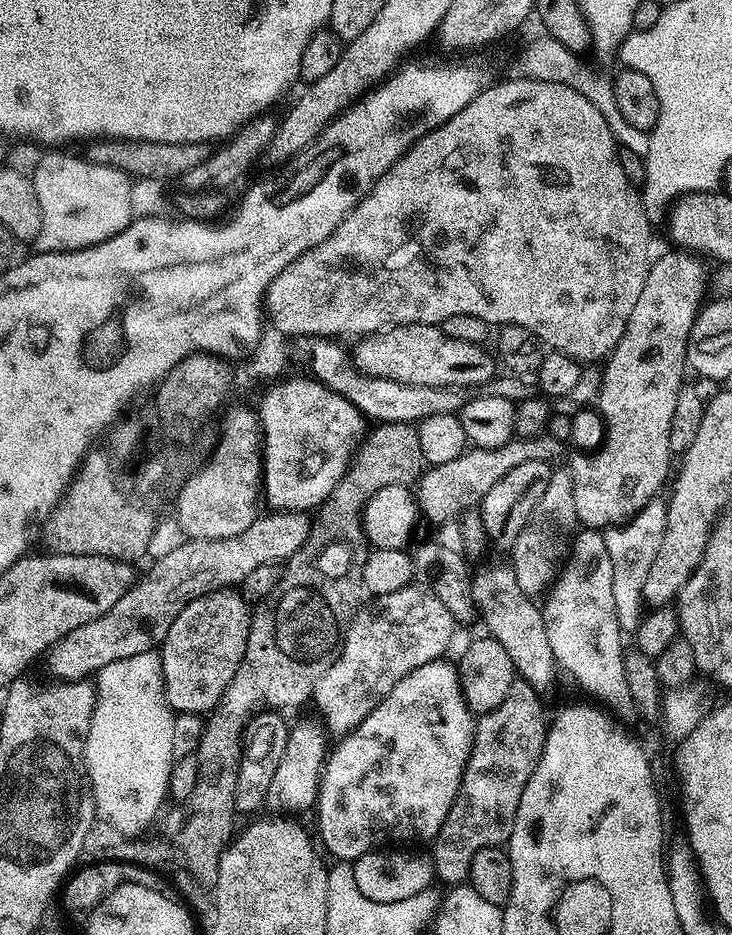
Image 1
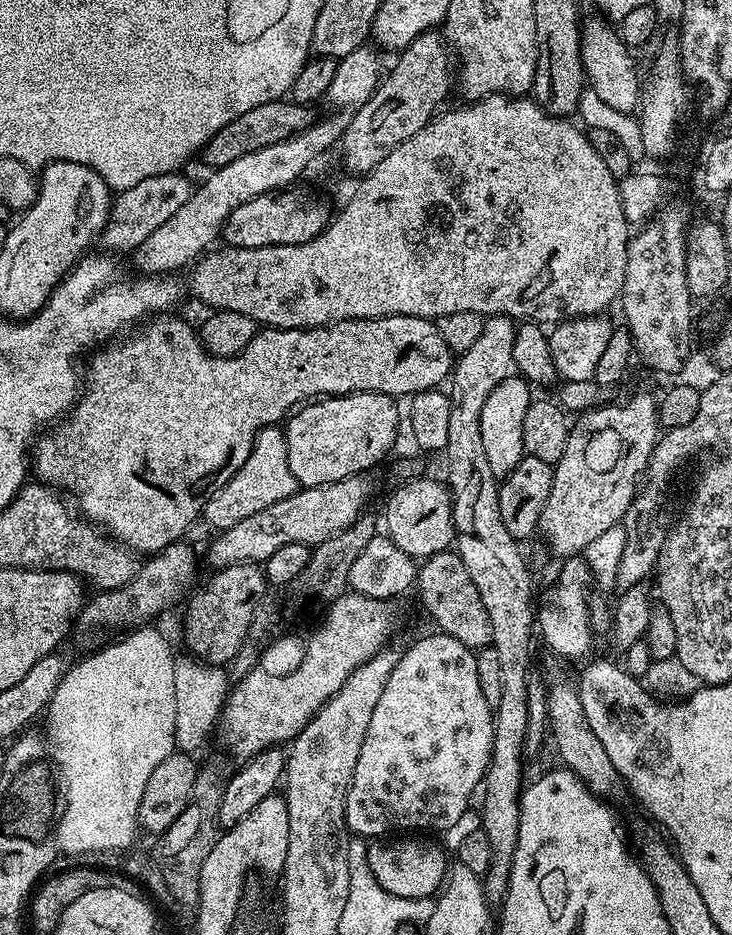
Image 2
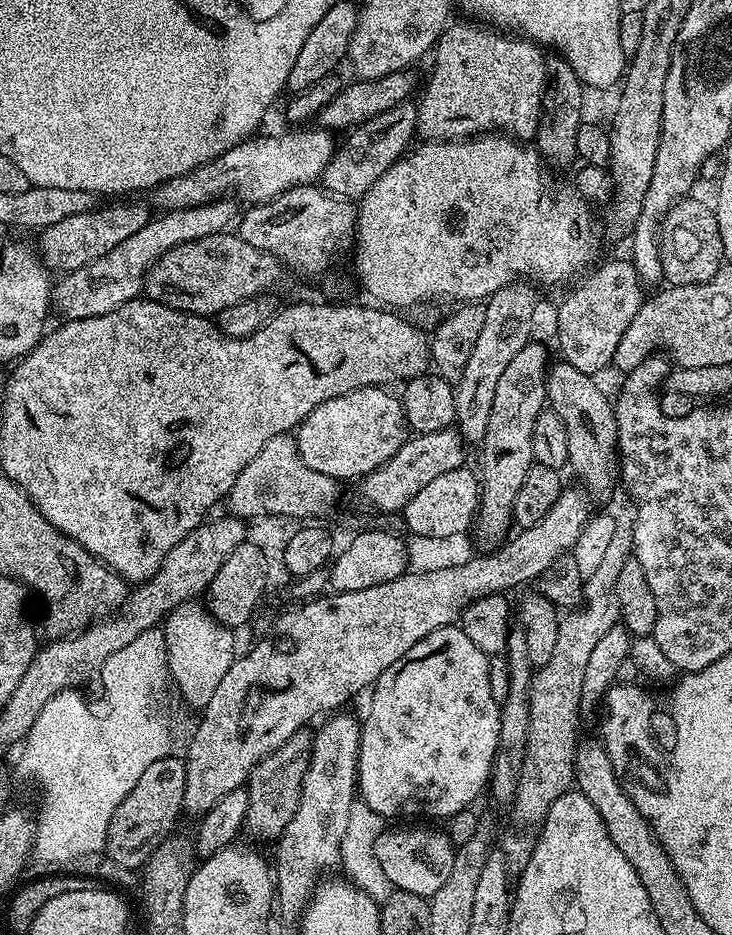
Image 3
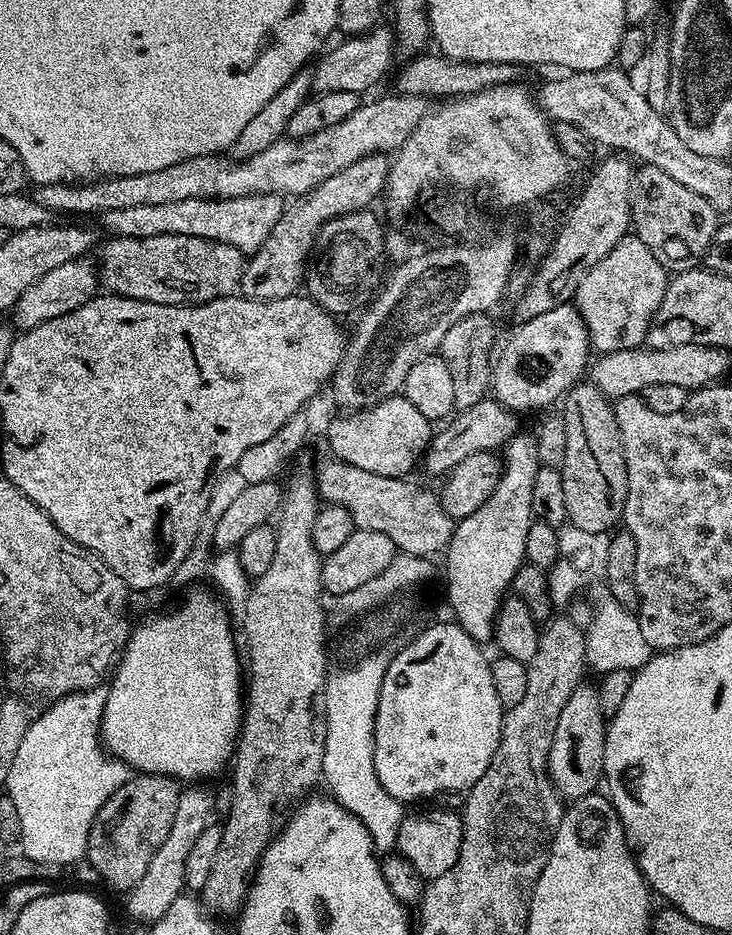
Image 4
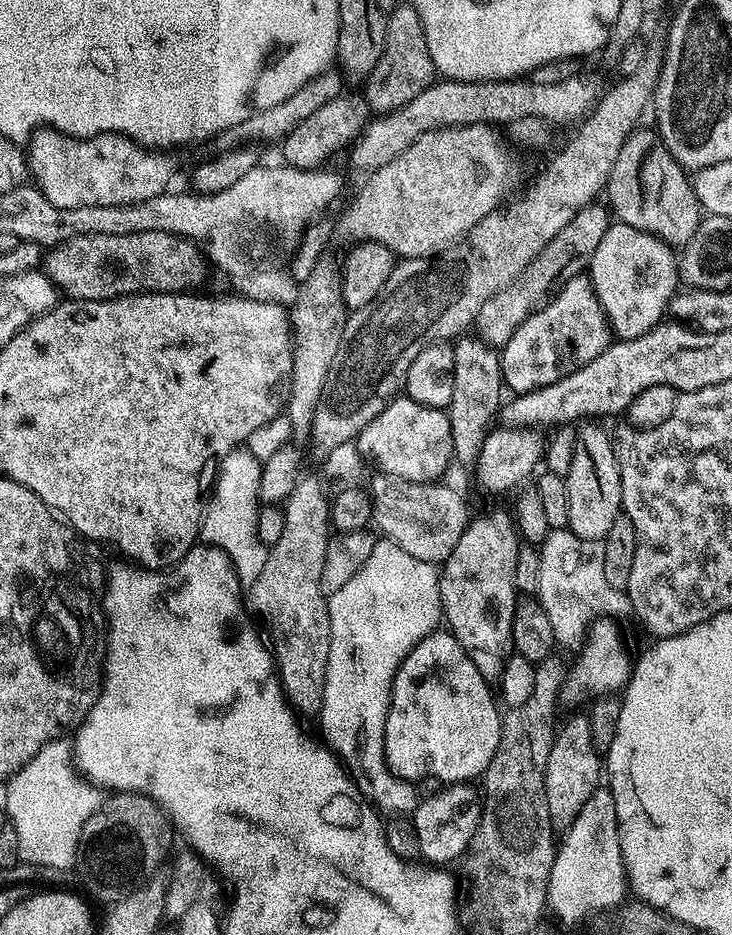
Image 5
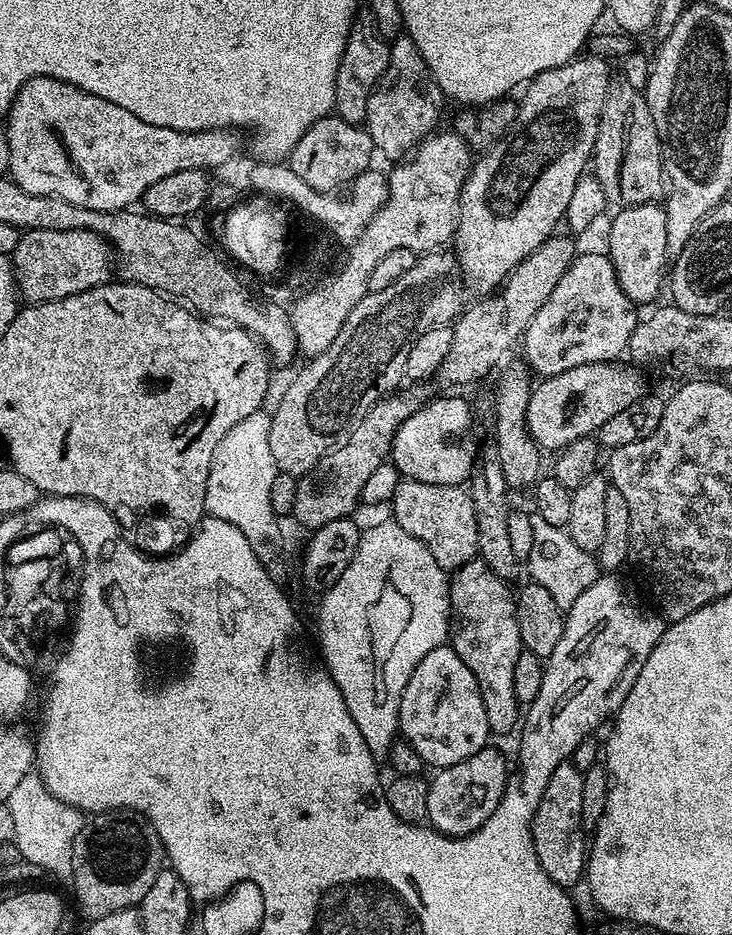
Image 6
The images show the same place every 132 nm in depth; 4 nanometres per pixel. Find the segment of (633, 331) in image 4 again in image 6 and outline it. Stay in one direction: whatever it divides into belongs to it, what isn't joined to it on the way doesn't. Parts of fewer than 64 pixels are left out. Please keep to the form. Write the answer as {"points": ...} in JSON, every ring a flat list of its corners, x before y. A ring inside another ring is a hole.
{"points":[[659,203,630,204,619,209,620,212,612,220,608,228,608,248,606,254,612,259,614,270,618,274,618,282,622,290,631,298,633,305,648,304,660,292,660,283,665,283,666,269,670,264,670,257,666,250,666,214]]}

